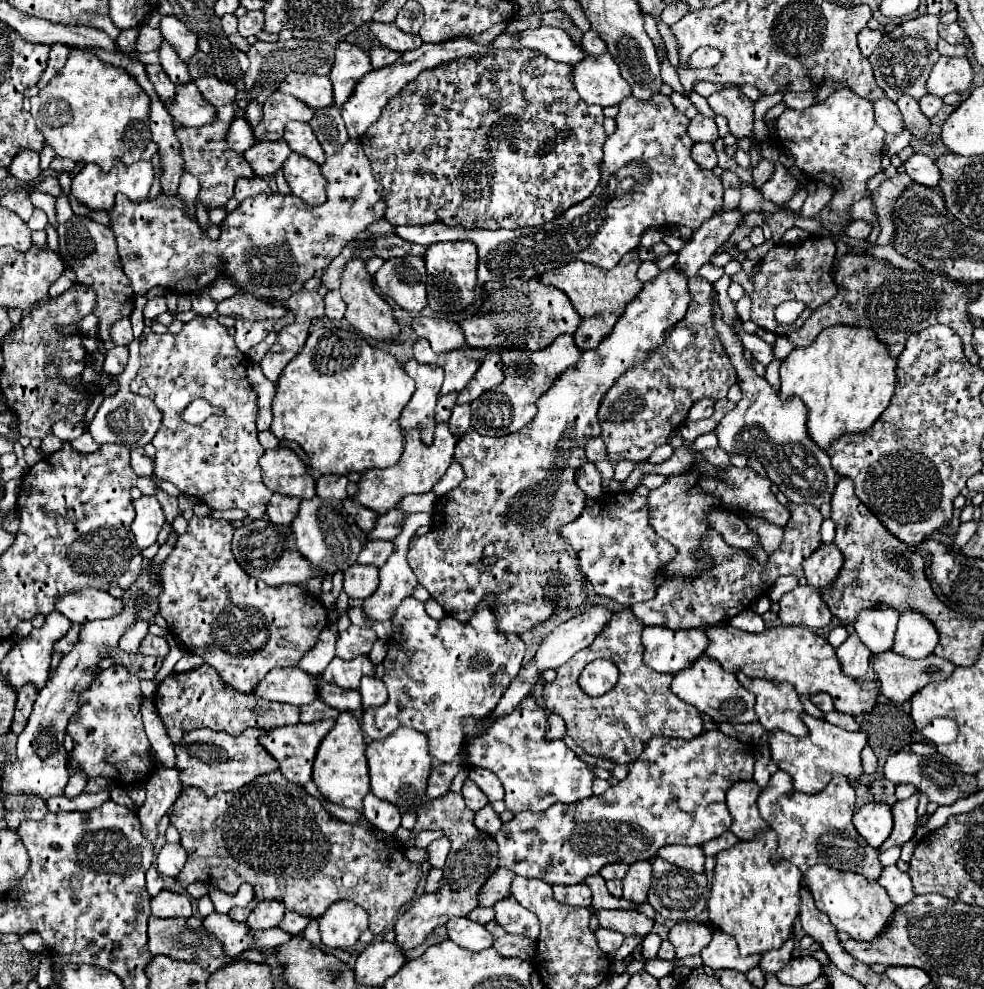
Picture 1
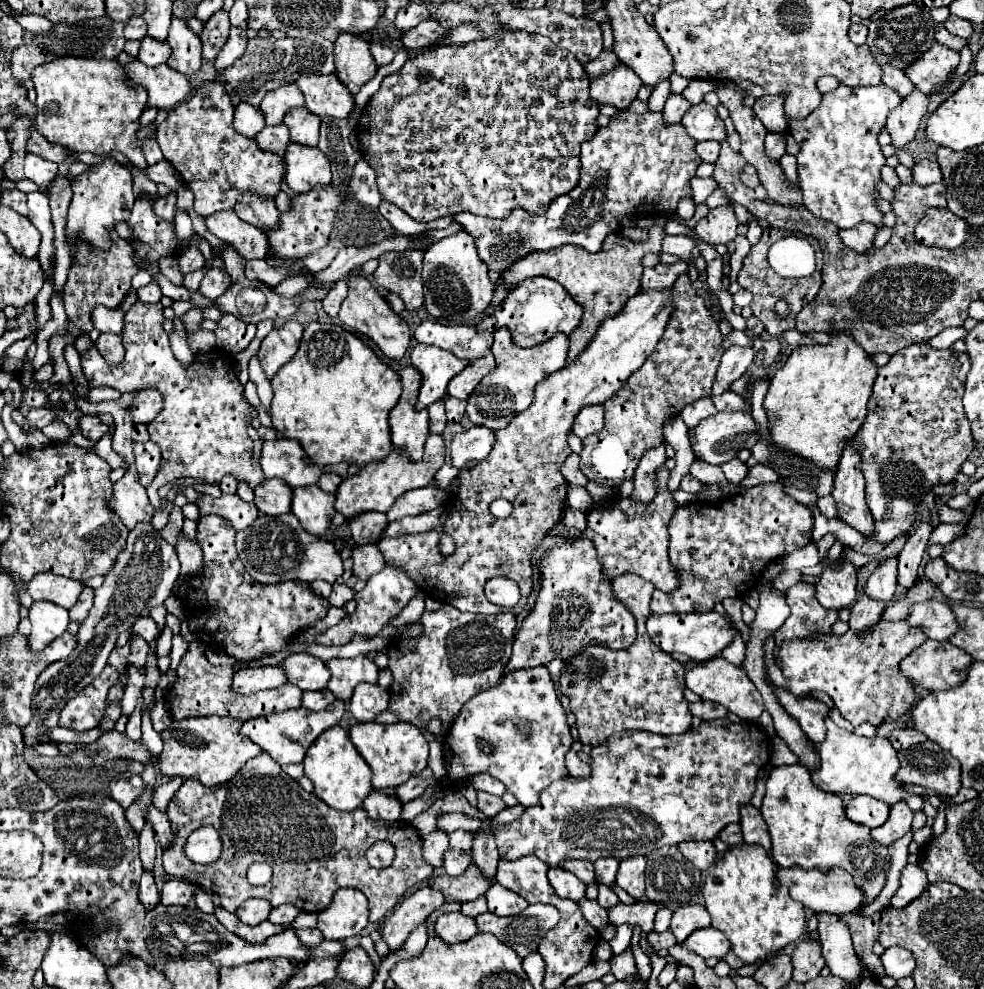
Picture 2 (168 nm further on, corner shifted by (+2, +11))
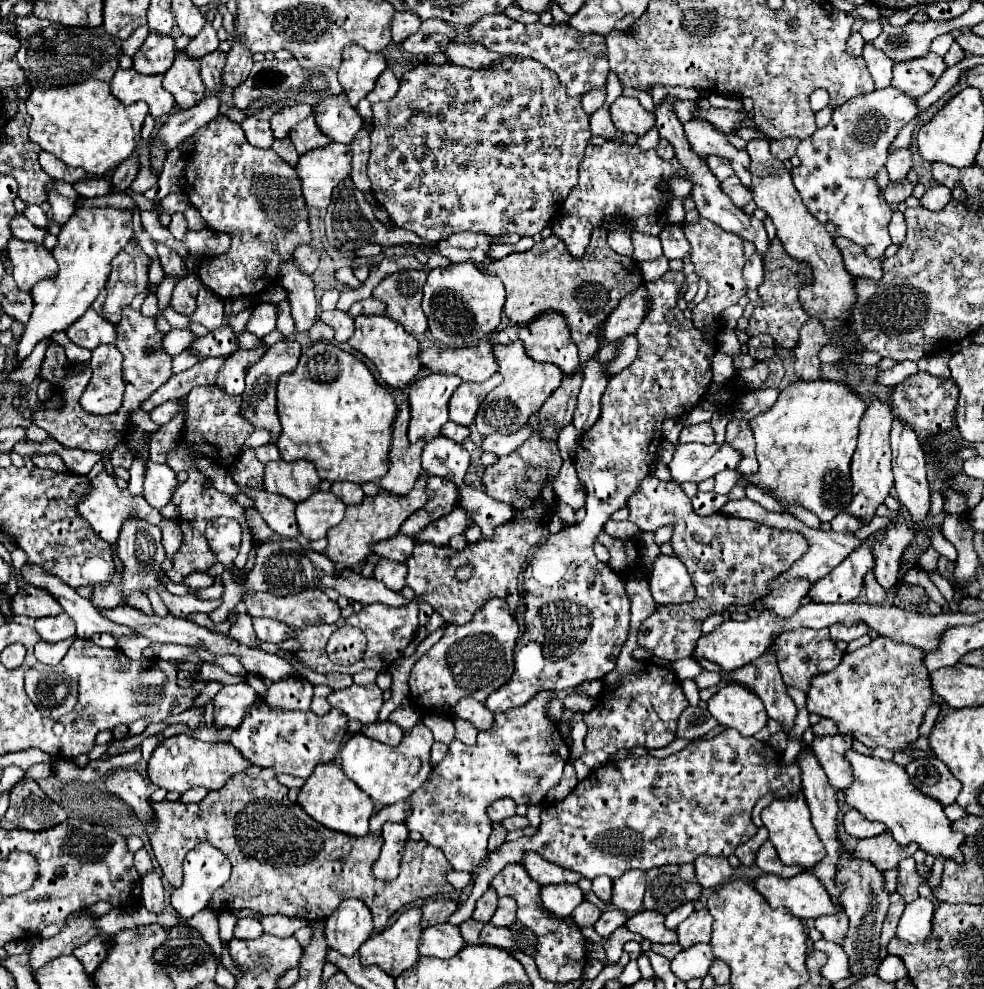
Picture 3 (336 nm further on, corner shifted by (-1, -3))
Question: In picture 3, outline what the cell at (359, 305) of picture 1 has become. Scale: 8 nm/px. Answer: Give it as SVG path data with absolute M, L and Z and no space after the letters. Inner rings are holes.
M358 316L354 324L356 324L356 332L348 340L348 344L360 354L364 354L378 368L380 378L390 388L404 390L422 370L422 364L418 360L418 352L420 352L418 340L412 334L404 332L404 328L396 324L396 320L390 320L386 316Z

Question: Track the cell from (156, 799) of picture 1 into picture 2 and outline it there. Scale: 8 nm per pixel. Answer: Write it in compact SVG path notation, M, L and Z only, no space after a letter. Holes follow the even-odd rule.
M145 822L141 834L139 834L139 842L141 842L141 862L143 868L151 870L153 868L153 860L155 860L155 852L157 852L157 840L153 836L153 826L149 826L149 822Z

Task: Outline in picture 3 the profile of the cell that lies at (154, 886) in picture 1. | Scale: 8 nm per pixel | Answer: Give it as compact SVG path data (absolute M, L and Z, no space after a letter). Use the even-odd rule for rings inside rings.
M96 936L92 942L76 948L76 952L72 952L84 964L84 970L86 972L92 972L94 968L98 968L98 962L106 958L104 956L106 954L106 944L108 944L106 940L108 938L104 938L104 936Z

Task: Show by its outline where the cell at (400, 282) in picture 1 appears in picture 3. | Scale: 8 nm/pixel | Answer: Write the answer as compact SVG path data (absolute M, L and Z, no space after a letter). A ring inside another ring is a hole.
M404 270L386 276L372 292L374 298L386 304L386 316L400 322L412 336L428 330L428 320L420 306L424 282L424 270Z

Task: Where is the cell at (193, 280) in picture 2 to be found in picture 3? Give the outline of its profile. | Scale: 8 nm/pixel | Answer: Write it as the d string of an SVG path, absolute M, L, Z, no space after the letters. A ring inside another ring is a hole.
M288 262L288 266L282 266L280 270L280 284L290 296L296 332L308 332L316 324L316 308L318 308L312 278L300 272L294 266L294 262Z

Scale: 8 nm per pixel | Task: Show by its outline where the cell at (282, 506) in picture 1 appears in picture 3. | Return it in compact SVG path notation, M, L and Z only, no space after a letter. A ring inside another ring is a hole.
M244 488L242 492L250 494L254 498L254 508L258 510L258 514L264 518L264 522L278 534L284 538L296 538L300 536L298 524L296 524L296 502L284 498L284 496L276 496L268 490L252 490L252 488Z

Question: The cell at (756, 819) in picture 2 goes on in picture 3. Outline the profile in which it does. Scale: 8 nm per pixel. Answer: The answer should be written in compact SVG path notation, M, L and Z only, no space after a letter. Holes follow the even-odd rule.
M764 842L762 844L762 848L756 854L756 866L762 872L770 872L770 874L776 874L780 878L792 878L800 870L804 870L800 866L786 866L786 864L782 864L780 858L776 856L776 850L772 848L772 842Z

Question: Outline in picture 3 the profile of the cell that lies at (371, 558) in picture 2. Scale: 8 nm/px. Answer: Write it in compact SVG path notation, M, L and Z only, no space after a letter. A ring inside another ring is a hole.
M380 560L374 570L374 578L384 582L392 590L402 590L404 580L408 574L408 566L404 562L392 562L392 560Z

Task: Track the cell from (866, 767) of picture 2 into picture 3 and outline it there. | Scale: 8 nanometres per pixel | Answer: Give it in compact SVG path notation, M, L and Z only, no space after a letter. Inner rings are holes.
M850 750L846 758L854 770L854 782L848 790L844 790L848 806L860 810L866 820L882 822L886 826L886 832L890 832L892 838L902 846L916 842L922 852L932 854L934 858L942 856L944 860L954 860L958 864L964 864L964 854L962 854L964 834L952 828L952 822L946 818L944 806L938 800L924 796L908 780L908 774L902 766L872 756L862 756L854 750Z

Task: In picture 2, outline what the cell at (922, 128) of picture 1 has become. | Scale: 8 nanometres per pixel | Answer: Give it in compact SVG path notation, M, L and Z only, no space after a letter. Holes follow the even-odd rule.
M883 66L883 84L897 90L897 94L901 94L901 98L909 96L915 90L913 82L909 82L909 78L905 78L905 74L893 66Z

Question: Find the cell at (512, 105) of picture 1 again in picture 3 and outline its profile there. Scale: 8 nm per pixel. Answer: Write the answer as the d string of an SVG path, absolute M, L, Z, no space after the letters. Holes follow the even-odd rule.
M508 56L500 68L490 70L470 70L460 68L456 64L418 64L412 70L404 72L400 78L398 94L388 102L378 102L372 106L374 112L374 130L372 130L372 146L368 160L368 178L372 180L372 194L378 206L382 206L390 220L398 228L406 228L416 232L420 238L428 238L432 242L442 242L458 232L484 232L490 236L502 234L518 234L518 236L534 236L542 232L542 228L560 214L564 200L578 180L578 164L584 156L584 148L590 144L590 116L580 106L580 96L570 98L564 92L558 76L538 64L532 58L516 58Z

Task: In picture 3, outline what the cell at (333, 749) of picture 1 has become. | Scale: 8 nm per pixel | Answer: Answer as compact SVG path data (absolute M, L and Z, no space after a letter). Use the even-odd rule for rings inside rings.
M334 762L330 764L320 764L312 776L304 782L304 786L298 792L298 800L296 800L304 812L308 812L308 816L312 816L318 824L324 824L330 830L348 834L348 836L364 836L368 834L368 820L374 814L374 804L370 800L370 796L360 790L344 772L340 766L336 766Z

